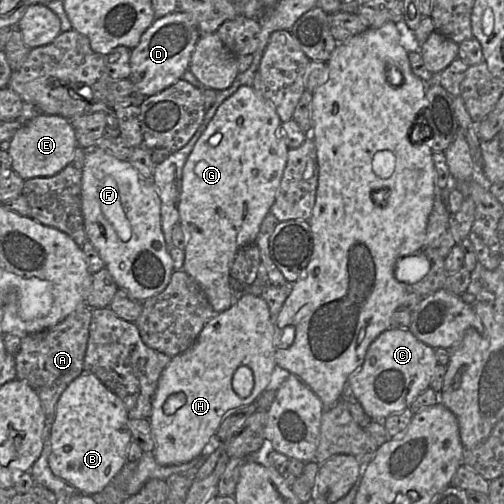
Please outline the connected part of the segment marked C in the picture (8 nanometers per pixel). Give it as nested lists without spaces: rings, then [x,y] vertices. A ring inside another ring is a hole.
[[[388,328],[369,345],[363,364],[347,381],[347,391],[373,421],[383,422],[387,417],[410,408],[412,402],[430,387],[437,364],[435,350],[418,340],[409,329]]]

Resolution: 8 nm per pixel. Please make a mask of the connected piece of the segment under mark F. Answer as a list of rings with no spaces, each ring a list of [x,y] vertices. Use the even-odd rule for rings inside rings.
[[[93,147],[86,150],[81,180],[82,215],[87,241],[97,250],[119,289],[143,302],[160,294],[174,272],[161,225],[161,200],[150,179],[143,178],[128,160],[119,160]]]

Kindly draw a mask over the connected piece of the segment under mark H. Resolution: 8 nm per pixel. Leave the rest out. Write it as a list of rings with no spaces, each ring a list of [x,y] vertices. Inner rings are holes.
[[[245,293],[229,309],[215,315],[186,351],[171,358],[158,380],[149,416],[155,441],[152,453],[159,465],[180,465],[199,457],[210,438],[216,435],[225,415],[253,403],[267,389],[276,365],[273,333],[274,325],[267,303],[259,296]],[[241,366],[248,367],[254,378],[253,389],[246,398],[240,398],[232,388],[233,374]]]

